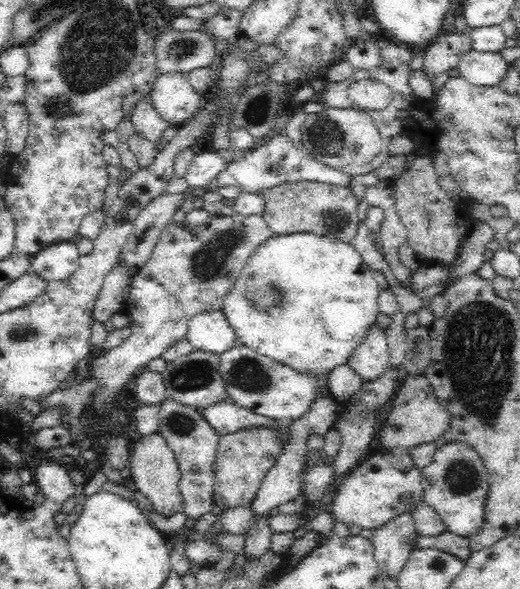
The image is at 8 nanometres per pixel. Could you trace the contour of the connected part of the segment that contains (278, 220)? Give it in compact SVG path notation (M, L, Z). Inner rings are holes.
M285 182L277 188L265 190L265 212L262 214L272 235L283 236L298 232L311 232L325 236L331 241L349 244L357 234L359 221L359 200L348 186L321 184L318 182Z

